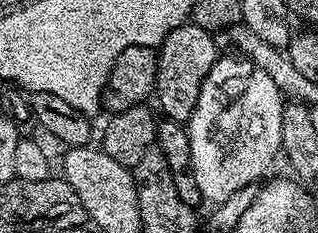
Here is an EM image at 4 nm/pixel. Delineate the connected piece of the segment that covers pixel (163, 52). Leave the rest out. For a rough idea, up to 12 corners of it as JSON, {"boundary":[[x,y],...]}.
{"boundary":[[192,20],[157,47],[153,97],[169,121],[189,123],[220,57]]}

